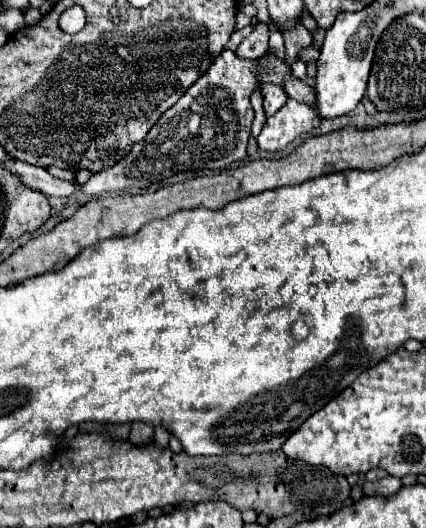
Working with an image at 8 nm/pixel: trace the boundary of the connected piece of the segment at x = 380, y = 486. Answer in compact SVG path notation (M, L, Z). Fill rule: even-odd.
M387 475L385 479L379 479L375 483L365 483L363 491L365 491L365 495L395 495L401 487L403 487L403 483L399 477Z

